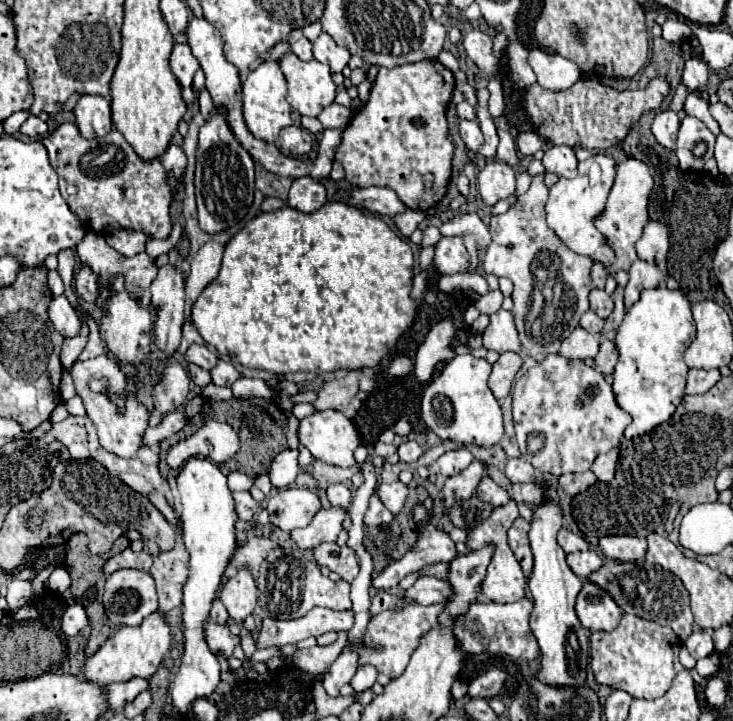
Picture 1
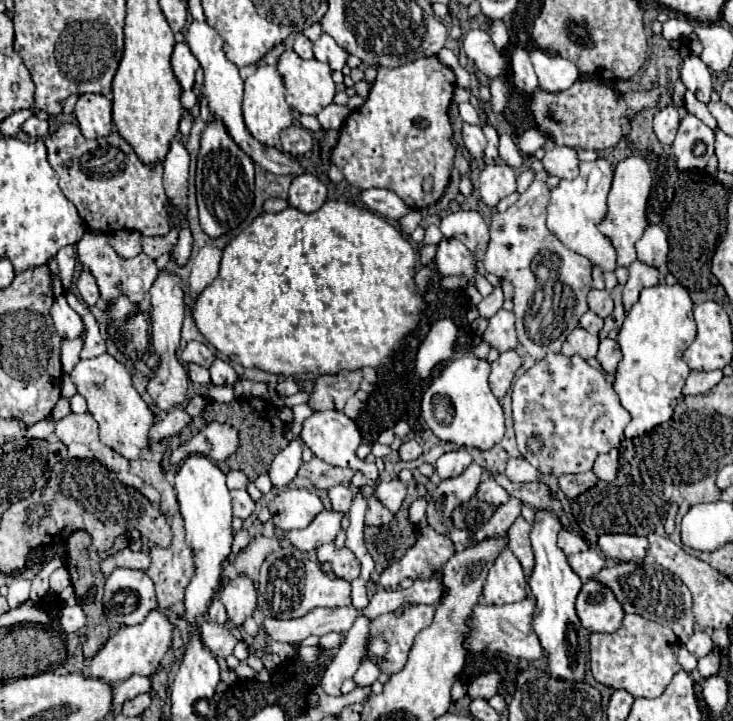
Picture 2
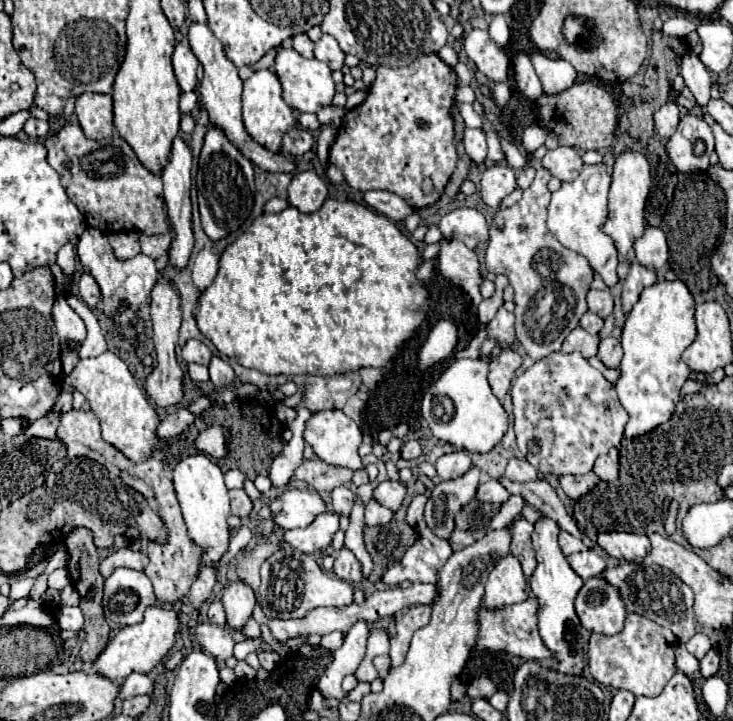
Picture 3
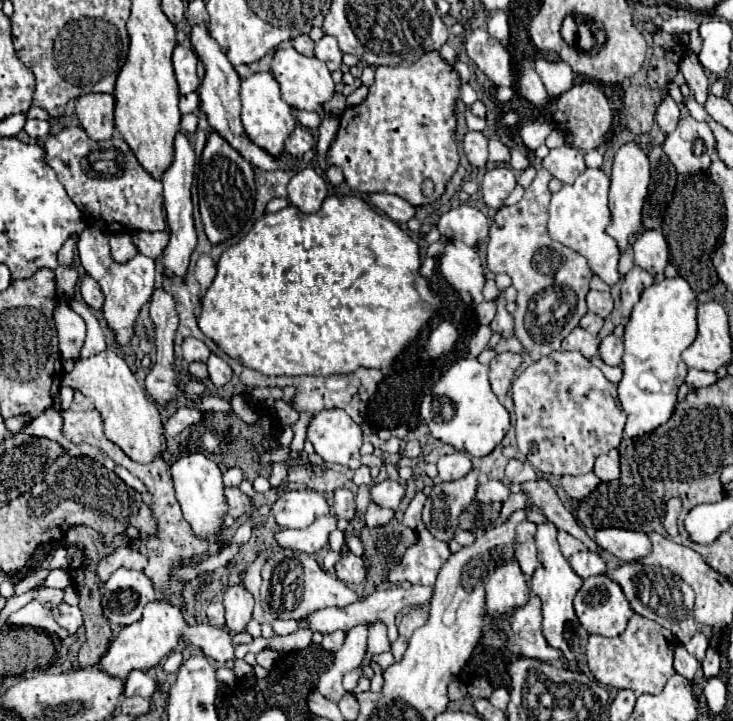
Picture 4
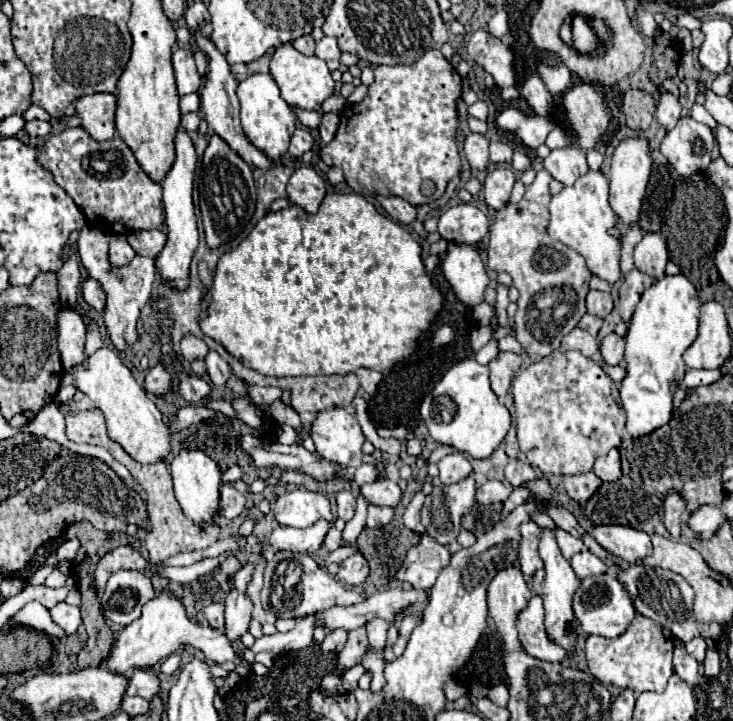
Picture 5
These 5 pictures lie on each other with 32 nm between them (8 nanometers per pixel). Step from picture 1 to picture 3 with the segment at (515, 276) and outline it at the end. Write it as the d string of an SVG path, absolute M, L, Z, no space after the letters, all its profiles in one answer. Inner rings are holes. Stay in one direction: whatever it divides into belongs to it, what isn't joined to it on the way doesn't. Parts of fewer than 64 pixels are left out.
M540 168L520 202L496 212L486 250L486 270L508 276L516 292L516 338L532 360L558 352L564 338L578 326L582 314L588 310L586 294L594 276L588 260L562 246L546 228L546 208L550 202L548 180L550 172Z

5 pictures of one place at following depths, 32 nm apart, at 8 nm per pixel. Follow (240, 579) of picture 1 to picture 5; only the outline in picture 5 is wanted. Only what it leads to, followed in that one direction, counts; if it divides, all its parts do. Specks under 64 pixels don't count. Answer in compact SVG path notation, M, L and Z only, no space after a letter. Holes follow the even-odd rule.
M232 588L226 594L226 628L224 628L224 634L228 636L230 644L240 642L242 634L248 632L250 618L252 618L250 614L252 614L250 598Z

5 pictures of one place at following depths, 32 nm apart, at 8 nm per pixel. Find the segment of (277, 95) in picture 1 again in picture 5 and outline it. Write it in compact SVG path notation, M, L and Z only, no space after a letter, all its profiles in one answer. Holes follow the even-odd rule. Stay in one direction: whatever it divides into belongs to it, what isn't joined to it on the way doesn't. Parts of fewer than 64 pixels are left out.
M258 74L258 76L248 76L238 84L236 90L238 102L240 102L240 124L250 140L260 152L264 152L272 162L278 162L286 152L290 144L290 136L296 130L296 114L292 108L282 100L280 88L274 82L270 74Z

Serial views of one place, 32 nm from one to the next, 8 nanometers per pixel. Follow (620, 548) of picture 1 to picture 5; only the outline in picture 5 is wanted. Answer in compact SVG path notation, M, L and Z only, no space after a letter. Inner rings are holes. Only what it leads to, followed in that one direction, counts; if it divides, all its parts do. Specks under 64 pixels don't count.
M596 524L592 530L592 536L610 554L614 554L630 564L646 558L652 552L650 536L636 528L628 528L628 526L620 526L620 524L614 524L614 526Z

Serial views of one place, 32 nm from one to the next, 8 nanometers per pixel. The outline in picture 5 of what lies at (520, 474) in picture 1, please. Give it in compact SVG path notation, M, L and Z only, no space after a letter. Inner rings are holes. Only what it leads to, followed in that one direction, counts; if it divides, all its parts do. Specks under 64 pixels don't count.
M510 460L510 462L506 464L504 474L506 474L506 480L510 482L510 486L514 486L514 488L516 488L516 486L522 486L522 484L526 484L526 482L536 480L534 468L532 468L530 464L526 464L526 462L520 462L520 460Z

